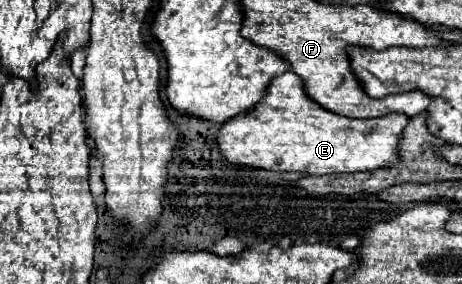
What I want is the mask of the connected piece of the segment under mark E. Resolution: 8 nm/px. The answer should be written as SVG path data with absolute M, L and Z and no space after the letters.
M284 73L272 79L264 99L252 109L228 119L218 135L222 155L236 165L298 171L306 175L338 175L352 171L374 171L400 163L398 143L408 117L390 113L376 119L348 119L336 115L316 101L304 89L296 73Z

